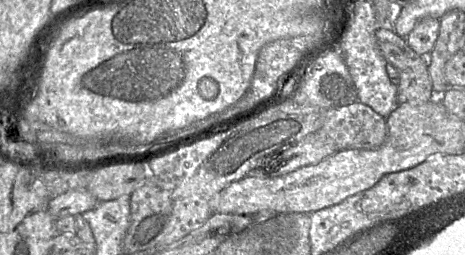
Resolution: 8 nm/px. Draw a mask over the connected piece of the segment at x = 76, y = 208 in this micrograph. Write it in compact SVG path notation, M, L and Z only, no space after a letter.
M71 190L51 199L48 211L57 220L66 215L82 214L93 209L97 203L98 200L88 190Z

